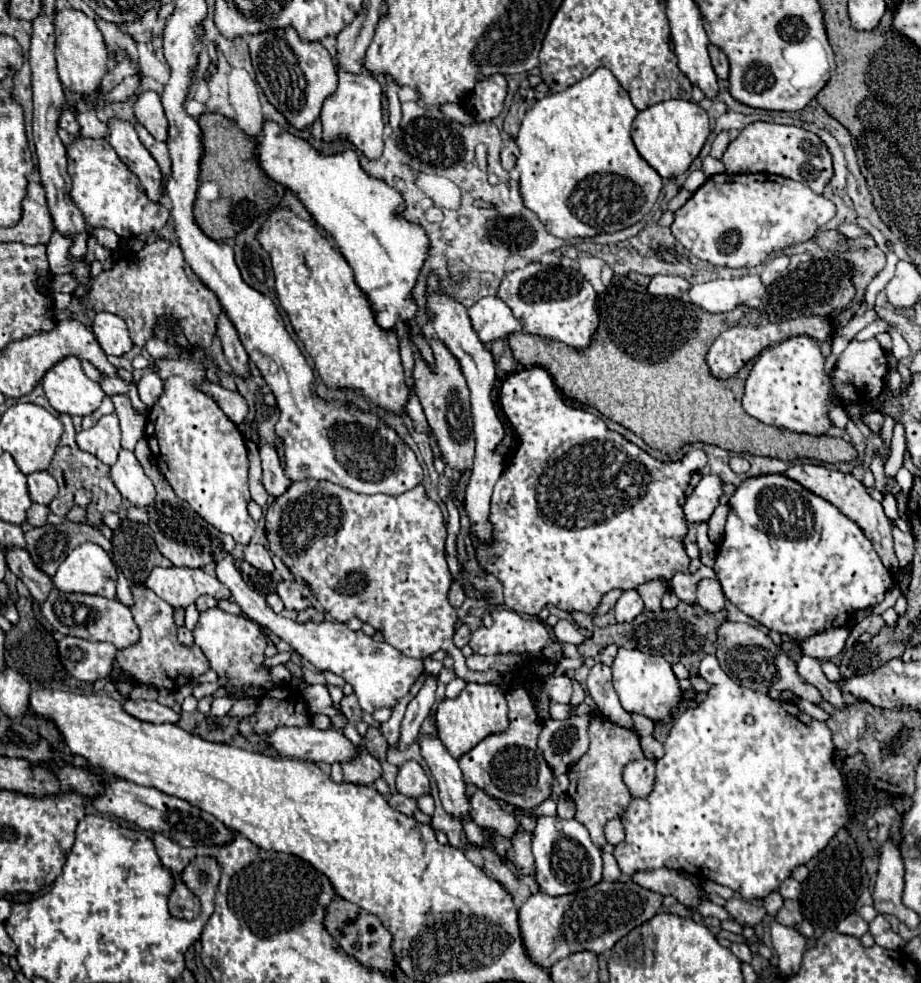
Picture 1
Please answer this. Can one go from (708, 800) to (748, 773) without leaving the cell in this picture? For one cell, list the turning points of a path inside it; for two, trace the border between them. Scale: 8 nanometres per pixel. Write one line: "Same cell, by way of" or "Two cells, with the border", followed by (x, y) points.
Same cell, by way of (726, 788)

